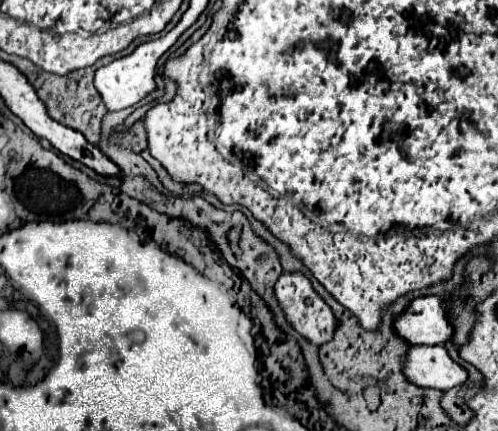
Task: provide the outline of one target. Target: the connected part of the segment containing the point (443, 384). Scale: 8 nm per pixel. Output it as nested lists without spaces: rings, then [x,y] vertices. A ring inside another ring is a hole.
[[[437,344],[413,346],[407,356],[405,376],[417,386],[447,392],[449,388],[463,384],[469,374],[449,356],[449,352],[441,344]]]

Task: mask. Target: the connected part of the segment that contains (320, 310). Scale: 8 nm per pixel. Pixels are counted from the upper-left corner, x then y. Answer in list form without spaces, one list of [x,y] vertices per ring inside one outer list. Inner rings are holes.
[[[283,272],[275,284],[275,296],[287,316],[287,320],[293,324],[293,328],[305,336],[309,342],[321,346],[333,340],[337,330],[337,318],[333,310],[325,304],[325,300],[315,292],[311,280],[303,272]]]

